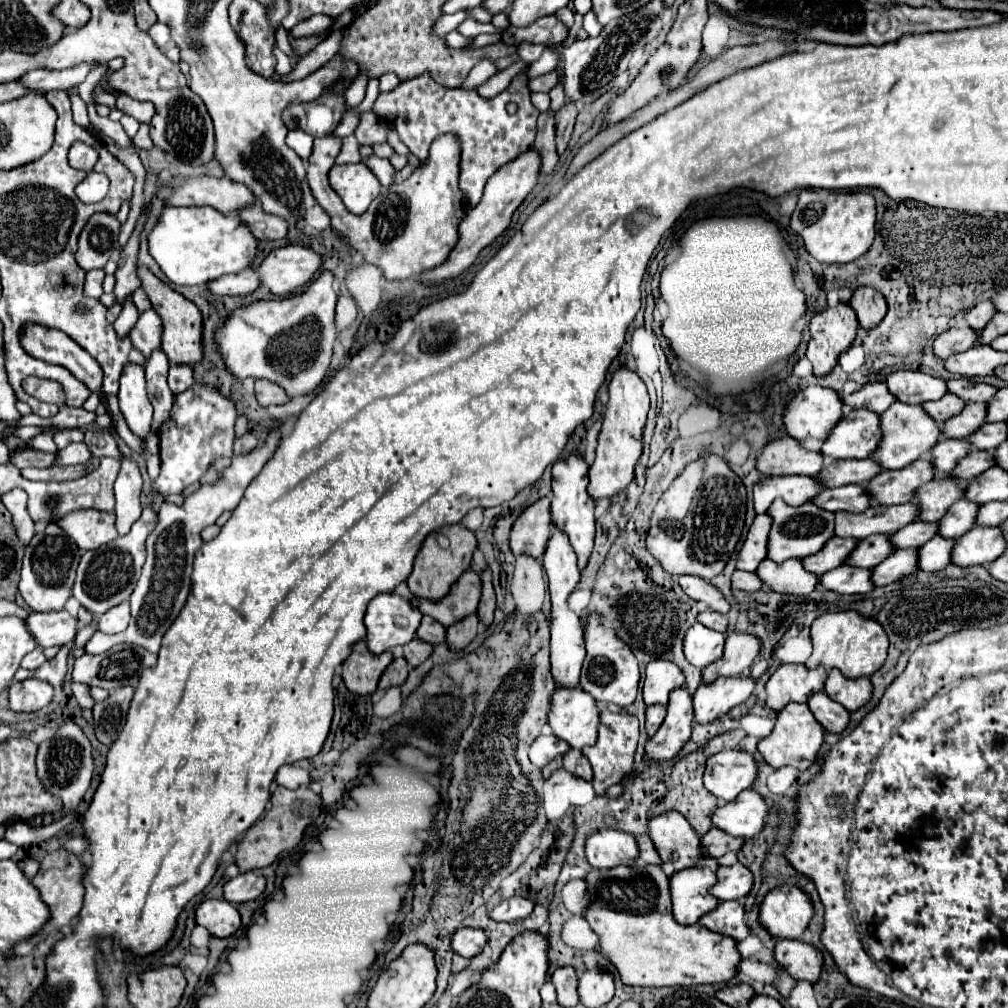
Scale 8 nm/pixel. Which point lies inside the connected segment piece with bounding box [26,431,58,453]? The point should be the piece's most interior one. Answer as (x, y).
(43, 442)

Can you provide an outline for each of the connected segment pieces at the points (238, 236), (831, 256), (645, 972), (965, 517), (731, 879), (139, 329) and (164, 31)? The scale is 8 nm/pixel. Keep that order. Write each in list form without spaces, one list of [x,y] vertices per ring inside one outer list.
[[[164,207],[148,235],[148,251],[164,275],[176,285],[204,285],[220,275],[238,273],[250,265],[258,241],[238,217],[226,217],[212,207]]]
[[[804,189],[790,217],[790,227],[804,239],[806,251],[820,263],[850,263],[862,257],[874,241],[876,205],[870,193],[812,191]]]
[[[660,865],[640,867],[612,867],[606,871],[592,869],[586,875],[588,885],[588,909],[584,919],[598,935],[598,951],[618,969],[624,985],[644,987],[668,987],[668,985],[698,985],[698,983],[724,983],[736,975],[736,965],[742,959],[736,951],[736,941],[714,933],[702,925],[680,925],[672,917],[668,877]]]
[[[960,499],[940,519],[940,533],[938,535],[958,539],[966,531],[970,531],[970,527],[976,525],[974,523],[974,515],[976,513],[978,513],[978,503],[970,503],[968,499]]]
[[[734,863],[730,867],[720,865],[716,875],[718,881],[714,887],[710,887],[710,895],[714,895],[718,901],[742,899],[752,889],[752,873],[742,863]]]
[[[150,309],[138,317],[138,323],[130,331],[130,341],[148,359],[152,355],[152,351],[156,351],[160,347],[160,335],[162,335],[160,317],[156,315],[154,309]]]
[[[154,23],[148,31],[148,35],[156,41],[158,47],[164,47],[170,41],[170,29],[164,23]]]

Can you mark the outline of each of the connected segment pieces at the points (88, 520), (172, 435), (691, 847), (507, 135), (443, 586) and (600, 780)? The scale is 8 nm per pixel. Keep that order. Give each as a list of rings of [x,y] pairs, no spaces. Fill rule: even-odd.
[[[72,511],[70,515],[56,521],[80,549],[96,549],[118,537],[114,525],[114,513],[102,511]]]
[[[190,387],[176,395],[172,423],[166,423],[160,437],[160,475],[152,481],[152,493],[166,499],[170,493],[182,493],[188,485],[200,481],[208,467],[220,457],[232,457],[234,443],[234,403],[212,391],[210,387]]]
[[[666,811],[650,817],[648,835],[664,863],[672,863],[676,871],[694,867],[704,859],[698,833],[678,811]]]
[[[528,65],[520,71],[512,83],[494,99],[482,99],[476,89],[464,87],[442,87],[432,81],[430,73],[422,73],[410,81],[402,81],[396,89],[380,93],[374,103],[374,113],[396,127],[398,137],[412,155],[426,163],[428,149],[438,135],[454,133],[460,143],[460,191],[468,199],[468,207],[476,207],[486,181],[506,163],[520,157],[526,149],[530,149],[534,135],[536,135],[536,119],[538,111],[530,103],[530,89],[528,89]],[[508,103],[518,105],[518,113],[508,115]]]
[[[460,523],[458,525],[450,525],[450,527],[442,527],[440,533],[444,533],[448,539],[450,539],[450,547],[448,549],[442,549],[438,543],[436,543],[436,533],[428,535],[420,553],[416,555],[416,561],[414,561],[414,569],[408,577],[408,587],[410,587],[410,593],[418,599],[430,599],[430,601],[438,601],[438,599],[444,599],[446,593],[450,591],[452,583],[458,581],[458,577],[470,569],[470,561],[472,561],[472,553],[476,549],[476,537],[472,531],[468,531],[466,527],[462,527]]]
[[[602,711],[600,713],[600,727],[598,727],[598,741],[592,747],[584,747],[582,753],[586,755],[586,759],[592,765],[594,771],[594,791],[608,791],[612,785],[622,781],[622,775],[626,775],[632,769],[634,763],[634,751],[638,745],[638,719],[634,715],[628,713],[610,713],[610,711]]]

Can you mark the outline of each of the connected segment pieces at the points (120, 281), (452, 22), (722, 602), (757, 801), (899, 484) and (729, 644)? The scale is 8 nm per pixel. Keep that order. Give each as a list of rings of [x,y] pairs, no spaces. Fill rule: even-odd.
[[[144,215],[140,217],[140,221],[136,225],[134,235],[130,237],[130,241],[120,251],[118,269],[114,273],[114,277],[116,277],[114,295],[116,295],[118,305],[124,305],[126,297],[130,297],[140,287],[140,281],[136,277],[136,255],[138,255],[138,233],[142,231],[142,223],[144,223]]]
[[[458,11],[458,13],[454,13],[454,15],[444,15],[436,25],[434,25],[434,31],[436,31],[436,35],[446,35],[446,33],[450,33],[450,31],[454,31],[464,19],[468,19],[470,15],[466,13],[466,11]]]
[[[682,575],[678,579],[680,587],[684,589],[684,593],[688,597],[692,597],[694,601],[702,601],[706,603],[710,609],[718,611],[718,613],[728,613],[730,611],[730,603],[728,599],[708,581],[704,581],[702,577],[692,577],[692,575]]]
[[[746,789],[738,799],[716,807],[712,825],[734,837],[752,837],[762,829],[766,811],[768,805],[764,799],[756,791]]]
[[[918,459],[910,463],[910,467],[904,467],[902,471],[882,471],[874,479],[866,483],[870,489],[870,495],[876,503],[882,505],[900,505],[914,501],[916,489],[922,483],[928,483],[934,479],[936,471],[930,459]]]
[[[740,631],[728,633],[722,659],[718,663],[708,665],[702,671],[704,683],[714,681],[720,675],[740,675],[740,673],[744,673],[758,653],[760,653],[760,639],[756,635],[740,633]]]

